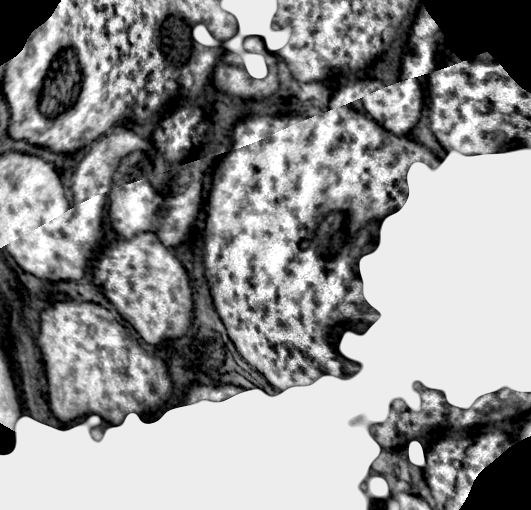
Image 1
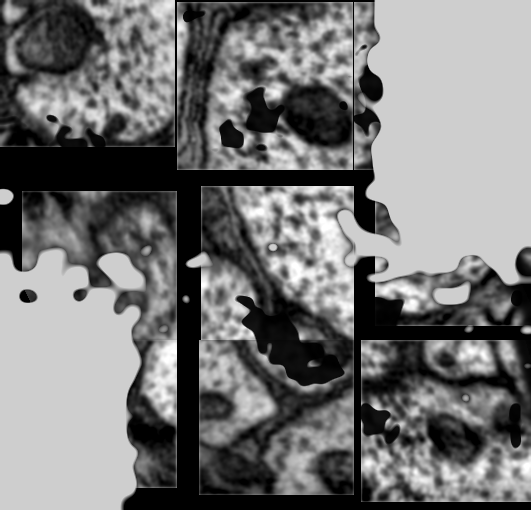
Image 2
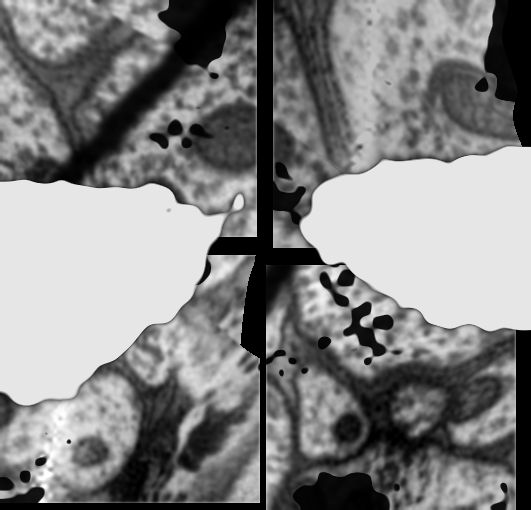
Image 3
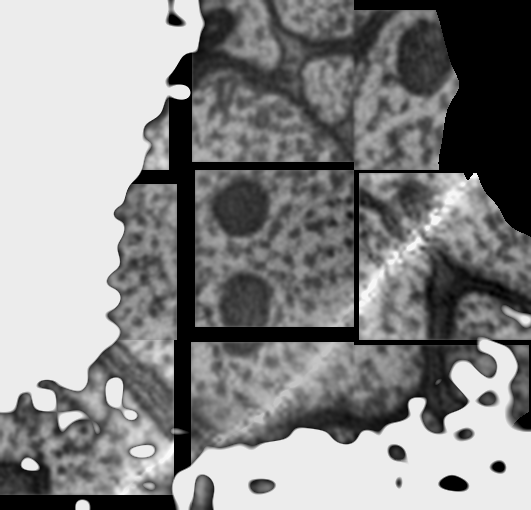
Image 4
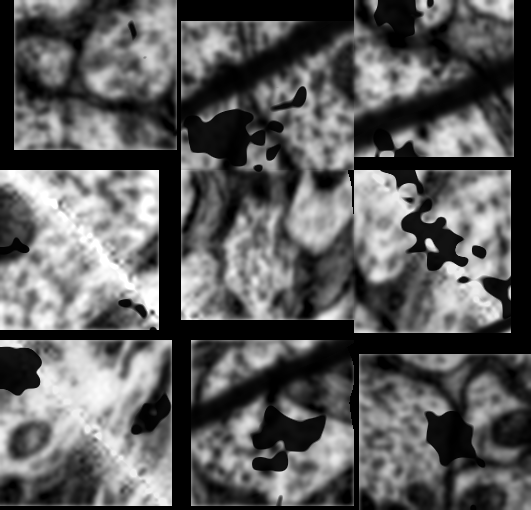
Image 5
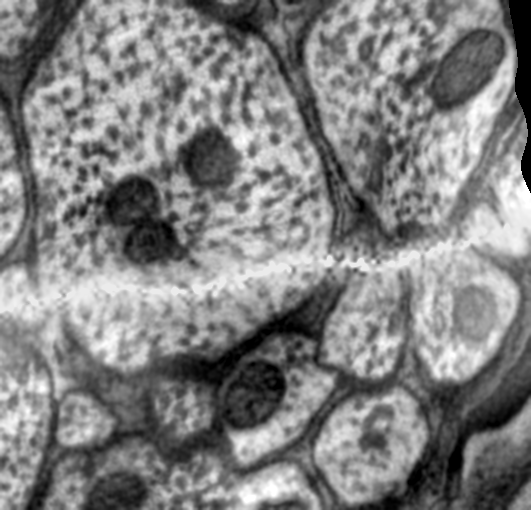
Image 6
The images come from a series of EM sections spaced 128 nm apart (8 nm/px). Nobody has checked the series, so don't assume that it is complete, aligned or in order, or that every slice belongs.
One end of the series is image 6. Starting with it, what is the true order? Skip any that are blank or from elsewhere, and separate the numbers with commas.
6, 1, 2, 3, 4, 5

